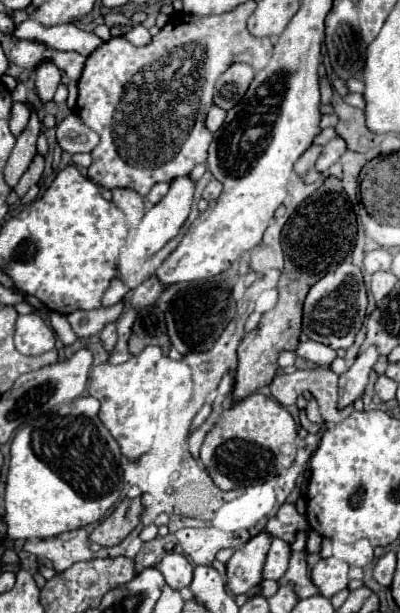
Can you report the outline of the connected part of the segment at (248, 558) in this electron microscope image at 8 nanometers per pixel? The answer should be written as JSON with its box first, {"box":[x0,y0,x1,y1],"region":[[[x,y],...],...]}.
{"box":[227,531,271,595],"region":[[[261,531],[233,553],[233,557],[227,563],[227,587],[235,595],[247,593],[255,585],[259,585],[269,545],[271,535],[267,531]]]}

